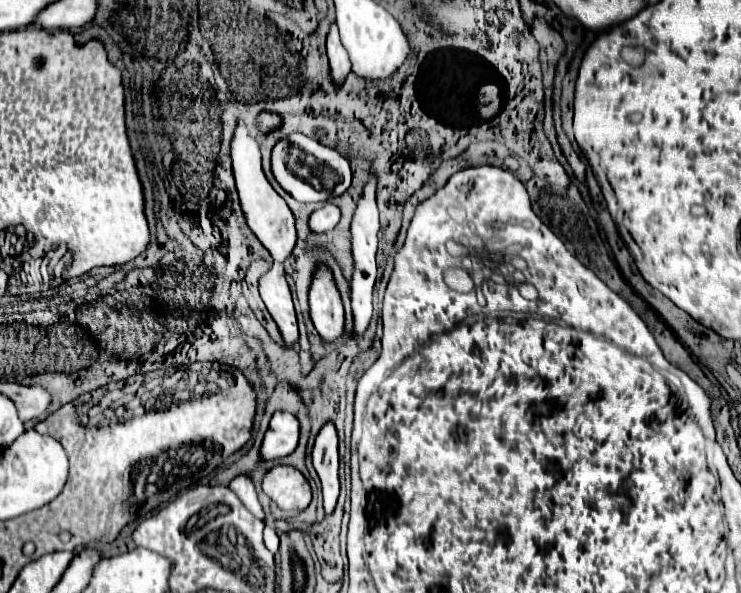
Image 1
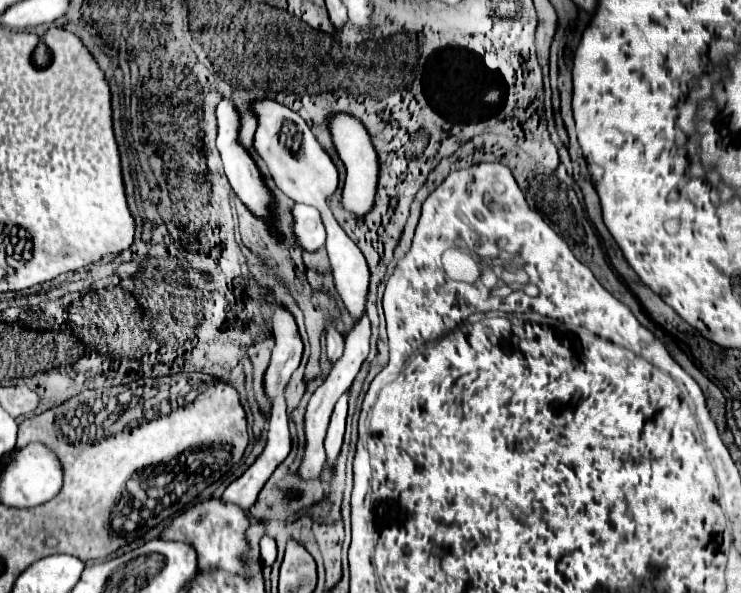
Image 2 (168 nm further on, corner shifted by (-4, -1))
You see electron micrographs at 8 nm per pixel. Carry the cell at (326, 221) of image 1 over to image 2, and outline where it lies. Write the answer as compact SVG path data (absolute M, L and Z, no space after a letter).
M294 203L290 211L294 219L292 229L294 229L296 245L308 253L314 253L316 249L320 249L326 241L326 231L324 231L324 223L318 209L310 205Z

